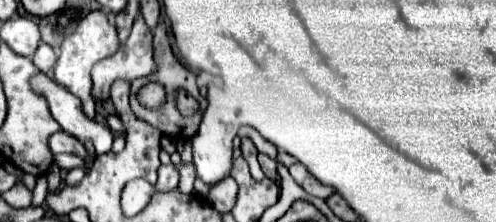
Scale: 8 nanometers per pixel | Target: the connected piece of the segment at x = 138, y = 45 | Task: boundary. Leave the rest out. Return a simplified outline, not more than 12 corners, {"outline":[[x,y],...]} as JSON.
{"outline":[[142,16],[120,50],[92,68],[94,94],[116,80],[150,76],[152,32]]}

